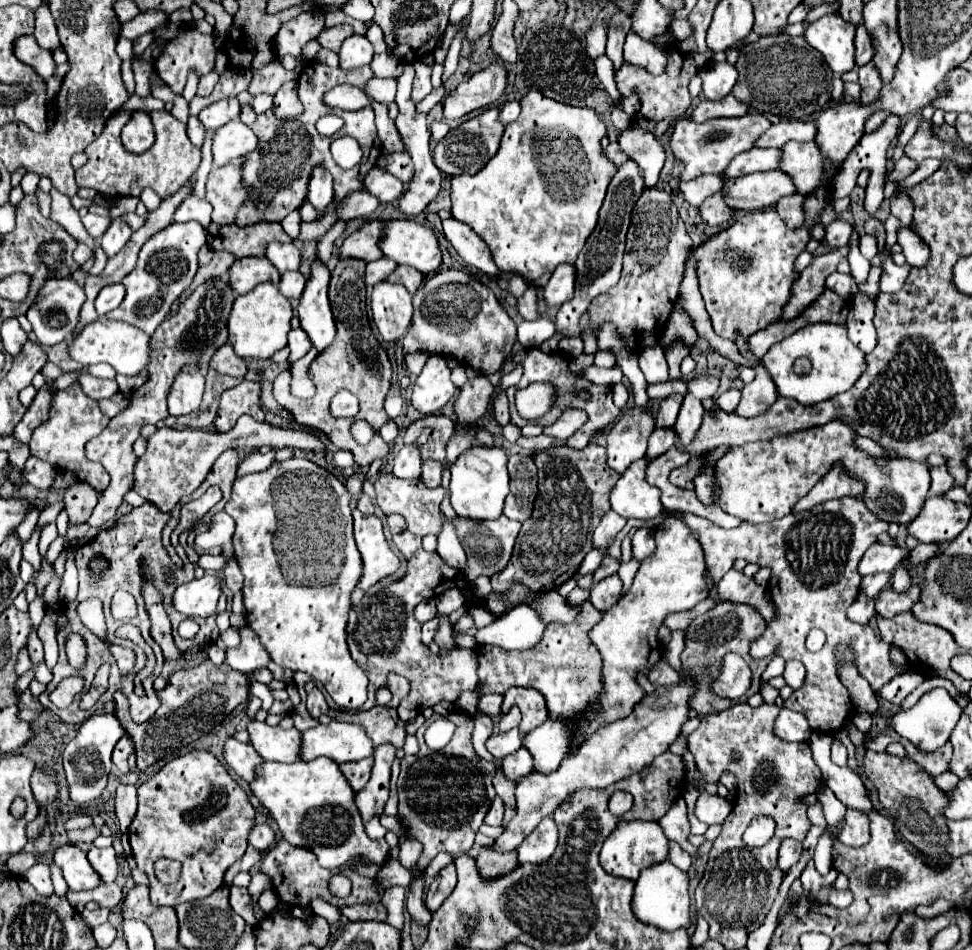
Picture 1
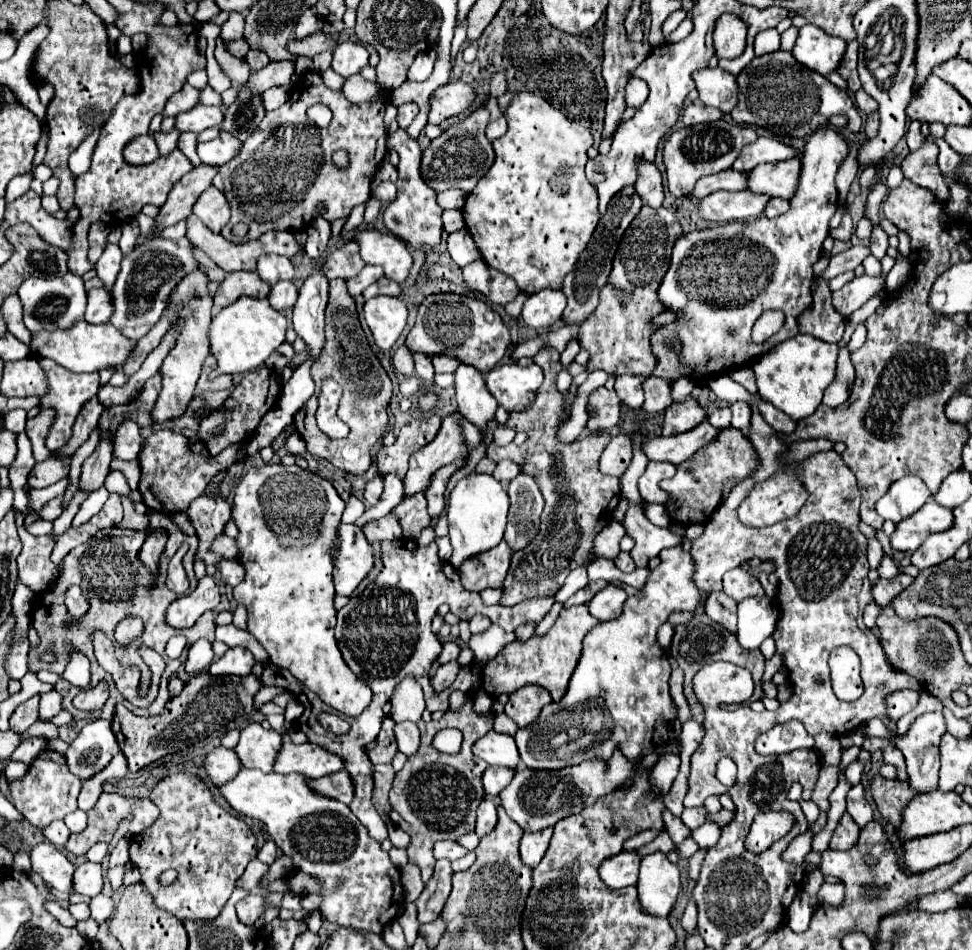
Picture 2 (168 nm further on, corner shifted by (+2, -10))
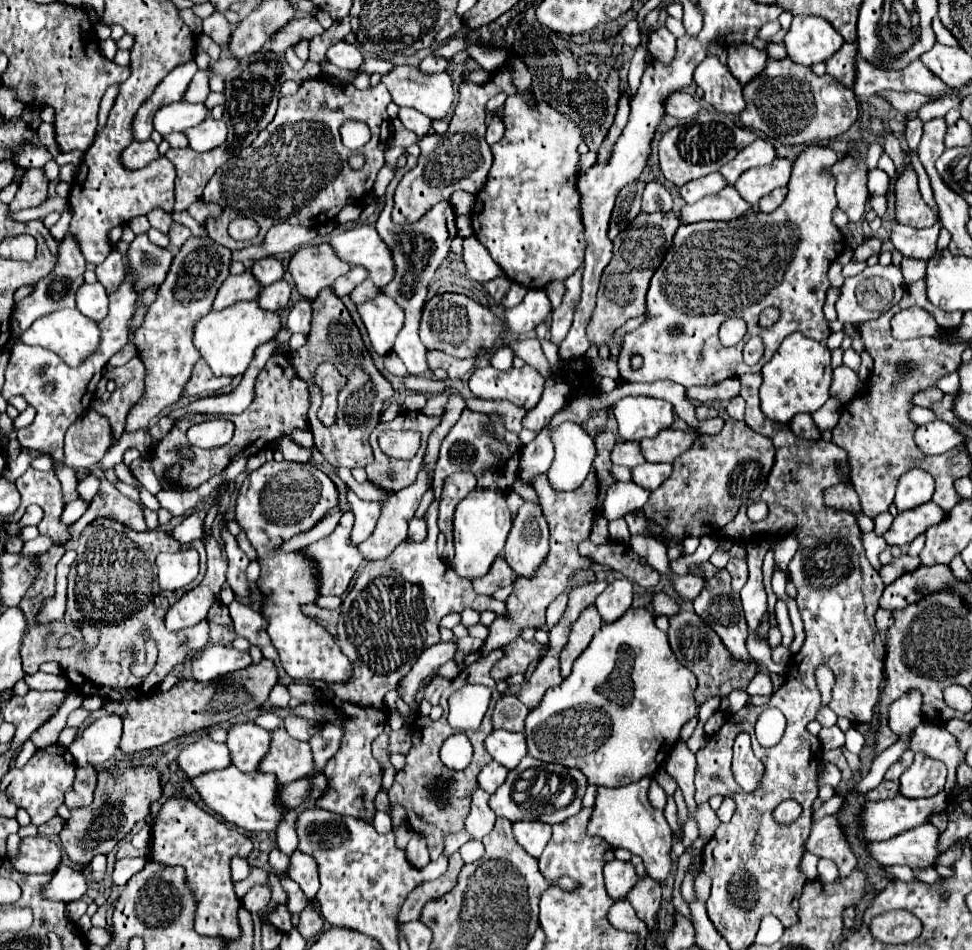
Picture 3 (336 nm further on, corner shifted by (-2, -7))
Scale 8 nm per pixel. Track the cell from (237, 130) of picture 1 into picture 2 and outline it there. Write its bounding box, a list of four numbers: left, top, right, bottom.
[197,130,241,166]

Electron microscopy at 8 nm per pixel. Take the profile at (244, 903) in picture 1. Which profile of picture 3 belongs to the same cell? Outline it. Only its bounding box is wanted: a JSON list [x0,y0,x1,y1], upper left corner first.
[243,887,271,915]

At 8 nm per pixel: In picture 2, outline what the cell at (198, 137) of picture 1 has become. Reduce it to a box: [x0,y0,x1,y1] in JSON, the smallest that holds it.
[177,132,201,166]

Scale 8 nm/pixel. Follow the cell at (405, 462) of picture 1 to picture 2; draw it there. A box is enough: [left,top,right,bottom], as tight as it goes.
[355,474,403,528]

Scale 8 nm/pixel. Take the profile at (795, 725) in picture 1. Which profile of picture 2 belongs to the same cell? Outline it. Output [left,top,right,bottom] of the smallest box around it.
[755,720,814,754]

